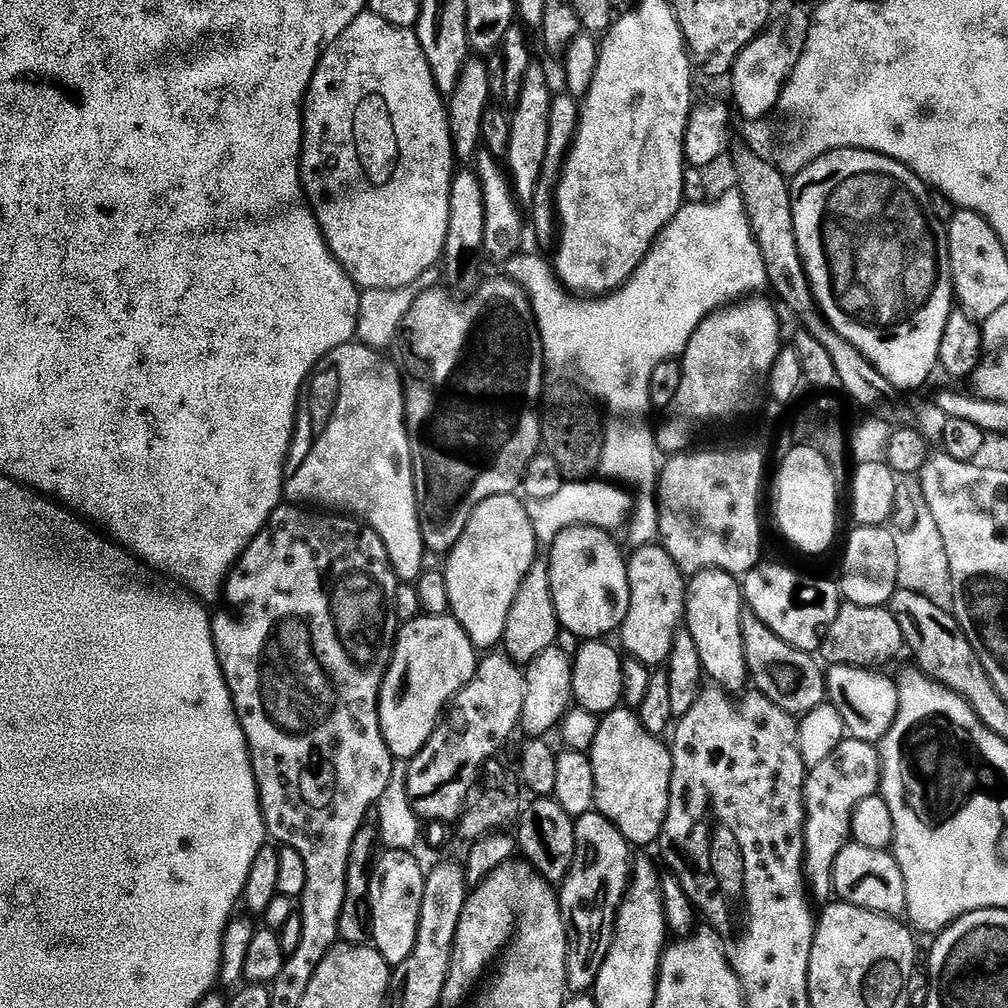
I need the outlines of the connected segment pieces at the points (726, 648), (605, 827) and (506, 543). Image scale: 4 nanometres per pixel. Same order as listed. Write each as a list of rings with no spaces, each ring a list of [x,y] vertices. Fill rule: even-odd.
[[[707,568],[695,573],[687,581],[683,615],[688,616],[686,629],[696,647],[695,659],[700,668],[704,667],[705,674],[716,683],[713,685],[728,694],[743,693],[750,680],[742,638],[742,618],[745,611],[741,581],[730,573]]]
[[[590,811],[575,817],[576,822],[576,857],[572,860],[572,869],[568,877],[558,888],[560,911],[564,913],[568,930],[568,982],[573,989],[588,990],[595,985],[600,964],[608,953],[612,942],[612,930],[616,927],[616,912],[623,897],[628,894],[631,875],[631,861],[628,860],[630,845],[627,838],[598,811]]]
[[[514,494],[498,495],[473,505],[469,518],[465,519],[462,536],[447,555],[446,560],[476,560],[476,568],[484,572],[484,576],[460,576],[460,580],[452,580],[452,592],[447,594],[448,600],[456,600],[456,604],[449,608],[451,617],[466,634],[473,629],[464,616],[484,616],[484,595],[488,586],[493,582],[513,582],[513,587],[519,587],[535,559],[537,538],[532,529],[524,526],[519,532],[512,525],[516,516],[523,517],[526,512],[525,505],[516,499]],[[456,588],[460,588],[460,592],[456,592]]]

